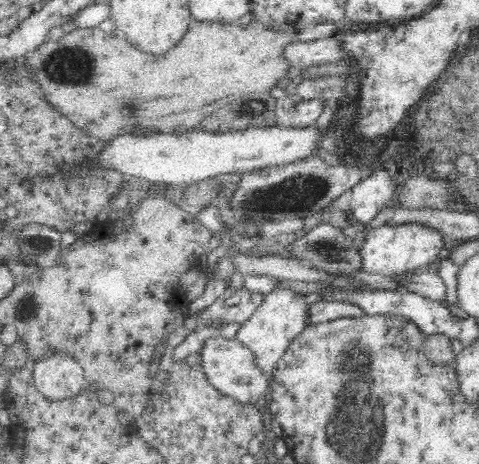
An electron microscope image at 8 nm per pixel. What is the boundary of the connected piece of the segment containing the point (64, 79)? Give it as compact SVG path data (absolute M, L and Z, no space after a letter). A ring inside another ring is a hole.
M251 18L251 21L247 25L241 25L239 20L223 24L221 22L209 22L201 21L190 25L185 37L181 39L181 43L177 47L173 47L171 51L167 51L165 55L149 55L149 53L143 53L143 51L137 51L137 55L123 55L119 53L119 47L125 47L125 39L120 34L111 36L111 34L104 33L99 28L95 29L81 29L66 33L57 41L48 39L45 41L39 49L32 55L28 55L29 63L28 67L34 71L36 80L43 89L46 100L52 103L58 111L63 115L66 115L81 129L99 129L99 131L91 131L91 135L99 137L99 139L115 139L119 135L149 135L153 131L161 131L165 133L165 129L171 129L169 133L184 134L195 129L202 129L203 122L213 115L224 113L229 108L231 102L235 102L235 99L243 97L243 95L249 95L249 93L261 93L261 91L274 91L275 85L279 79L286 77L289 67L293 66L287 58L285 58L285 49L287 46L299 41L298 33L303 27L298 21L289 22L285 25L277 25L275 23L265 24L257 21L255 18ZM275 26L281 26L285 31L275 31Z

